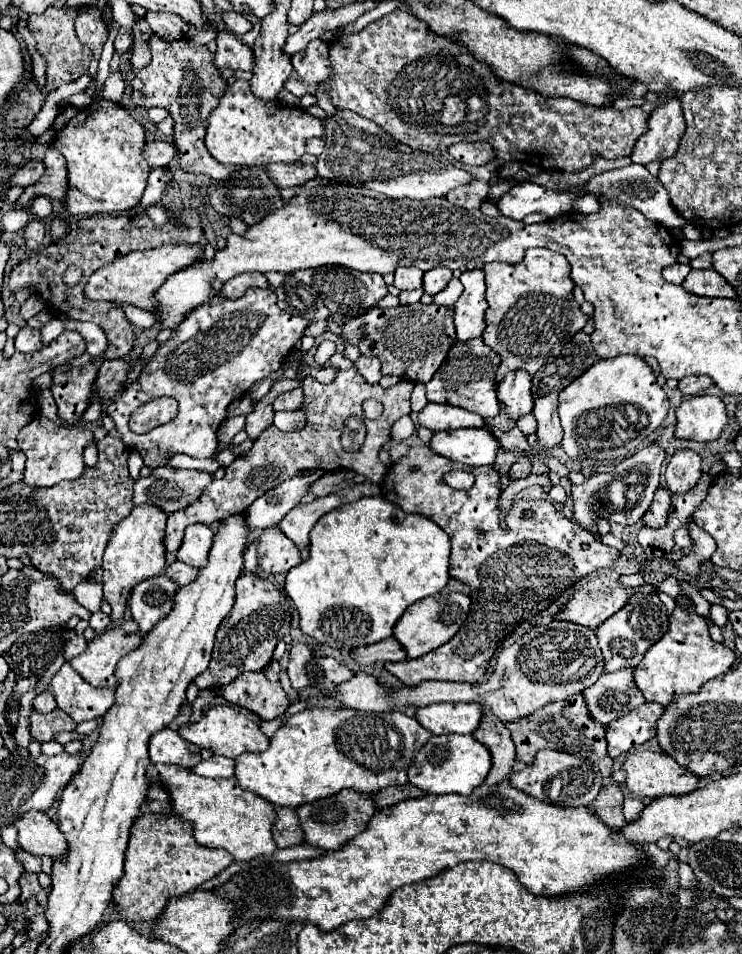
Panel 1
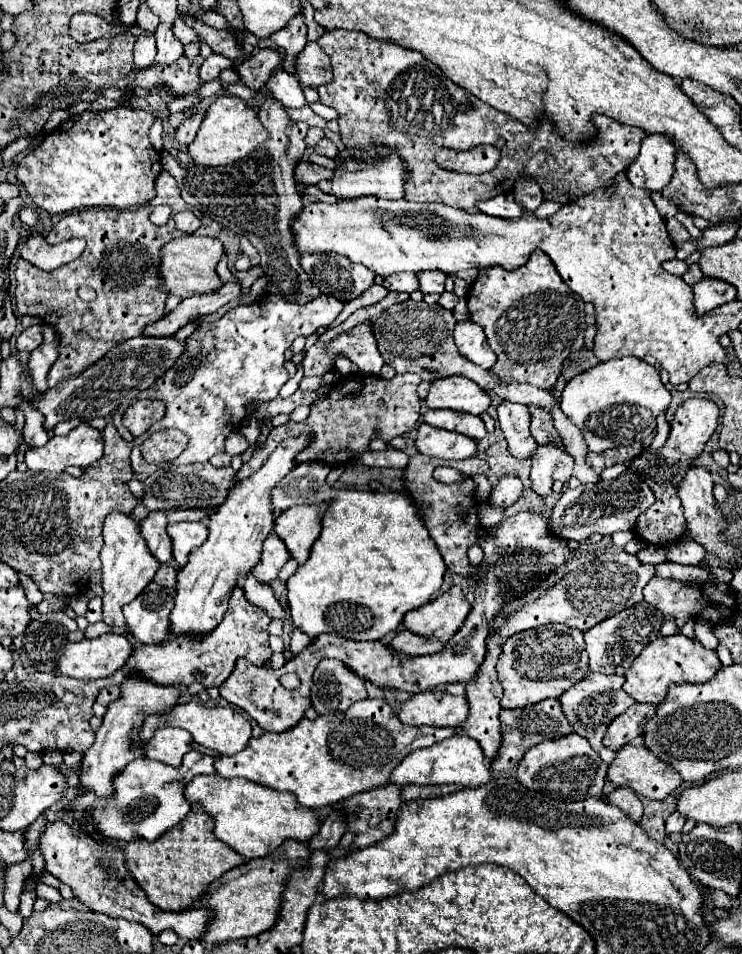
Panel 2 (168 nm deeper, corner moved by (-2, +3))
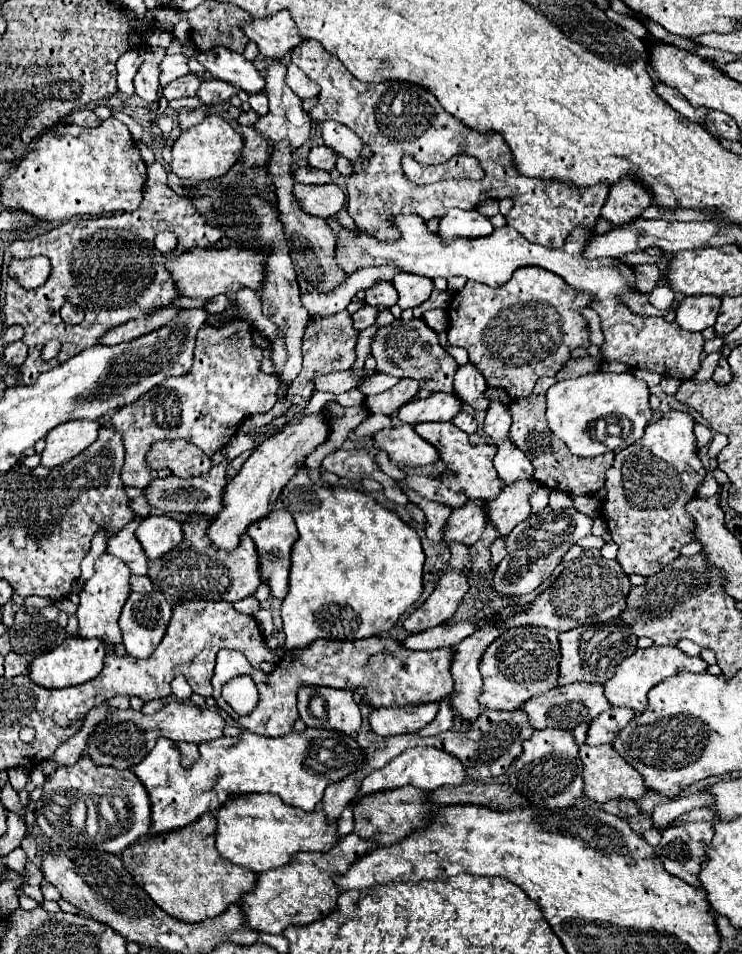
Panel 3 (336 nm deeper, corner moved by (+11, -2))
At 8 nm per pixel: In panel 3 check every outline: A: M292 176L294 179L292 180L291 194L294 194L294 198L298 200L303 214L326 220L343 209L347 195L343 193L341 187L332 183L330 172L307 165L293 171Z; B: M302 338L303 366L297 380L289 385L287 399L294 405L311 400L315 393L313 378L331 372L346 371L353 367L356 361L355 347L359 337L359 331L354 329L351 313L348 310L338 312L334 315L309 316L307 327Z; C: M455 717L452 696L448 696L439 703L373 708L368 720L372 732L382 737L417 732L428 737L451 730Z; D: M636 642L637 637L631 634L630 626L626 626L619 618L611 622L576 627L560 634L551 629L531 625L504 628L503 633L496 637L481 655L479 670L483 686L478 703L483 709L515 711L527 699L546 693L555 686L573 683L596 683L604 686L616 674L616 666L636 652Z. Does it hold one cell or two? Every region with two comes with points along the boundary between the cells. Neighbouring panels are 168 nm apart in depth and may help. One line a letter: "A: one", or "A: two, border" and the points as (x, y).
A: two, border (294, 179), (299, 183), (322, 184), (331, 182)
B: one
C: two, border (437, 703), (438, 709), (433, 719), (418, 731)
D: two, border (558, 634), (558, 660), (557, 685)

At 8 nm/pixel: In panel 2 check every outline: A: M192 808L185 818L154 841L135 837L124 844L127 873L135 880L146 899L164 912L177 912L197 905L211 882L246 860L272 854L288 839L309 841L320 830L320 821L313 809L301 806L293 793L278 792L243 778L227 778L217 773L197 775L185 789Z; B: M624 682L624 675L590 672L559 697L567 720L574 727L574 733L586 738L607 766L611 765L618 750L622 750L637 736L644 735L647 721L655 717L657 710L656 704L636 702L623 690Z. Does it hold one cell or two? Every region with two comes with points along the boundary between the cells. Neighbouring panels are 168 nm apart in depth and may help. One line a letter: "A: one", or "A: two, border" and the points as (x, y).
A: two, border (192, 810), (200, 809), (205, 812), (211, 819), (213, 833), (246, 859)
B: two, border (636, 703), (630, 705), (607, 726), (601, 740), (606, 747), (616, 752)

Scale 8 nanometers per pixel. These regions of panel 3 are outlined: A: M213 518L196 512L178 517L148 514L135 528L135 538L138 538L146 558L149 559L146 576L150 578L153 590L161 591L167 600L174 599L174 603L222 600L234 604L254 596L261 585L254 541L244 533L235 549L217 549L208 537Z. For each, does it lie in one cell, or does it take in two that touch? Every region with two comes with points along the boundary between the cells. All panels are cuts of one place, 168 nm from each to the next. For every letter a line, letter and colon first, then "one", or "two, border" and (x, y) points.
A: two, border (178, 517), (177, 519), (182, 531), (181, 540), (176, 546), (158, 558), (149, 561)

